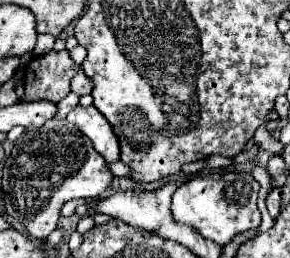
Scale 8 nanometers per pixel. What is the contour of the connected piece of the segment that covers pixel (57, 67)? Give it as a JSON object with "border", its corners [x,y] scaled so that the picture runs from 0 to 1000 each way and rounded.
{"border":[[[231,194],[162,202],[155,217],[128,217],[100,233],[79,279],[86,364],[66,395],[203,395],[238,349],[238,310],[272,279],[272,256],[238,225]]]}

